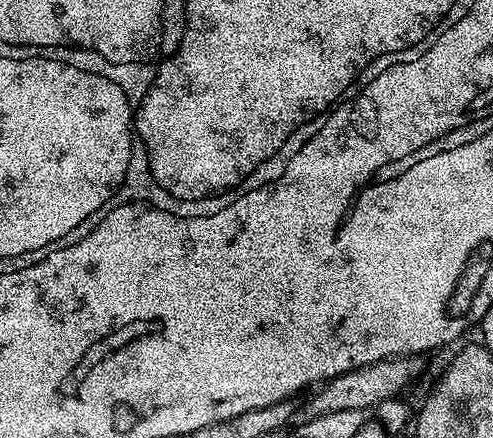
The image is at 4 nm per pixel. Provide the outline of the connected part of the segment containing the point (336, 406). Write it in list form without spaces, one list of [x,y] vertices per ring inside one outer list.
[[[403,356],[400,358],[385,358],[362,366],[359,370],[352,370],[348,374],[341,374],[321,386],[314,392],[303,406],[300,414],[303,419],[315,418],[328,412],[348,412],[349,410],[373,411],[373,406],[381,407],[383,404],[397,399],[398,394],[422,370],[423,359],[418,356]]]

